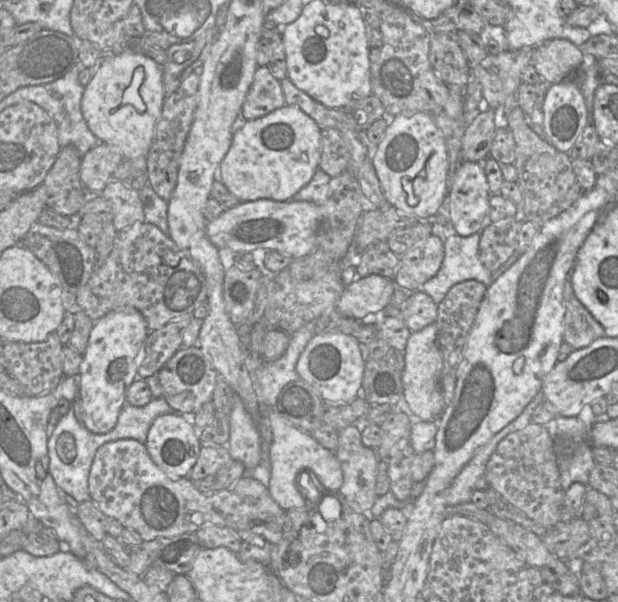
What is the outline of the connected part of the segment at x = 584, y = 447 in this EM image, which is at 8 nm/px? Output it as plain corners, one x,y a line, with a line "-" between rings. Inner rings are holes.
557,416
545,427
555,443
563,490
576,482
588,485
590,472
596,464
588,441
591,426
586,426
579,417

